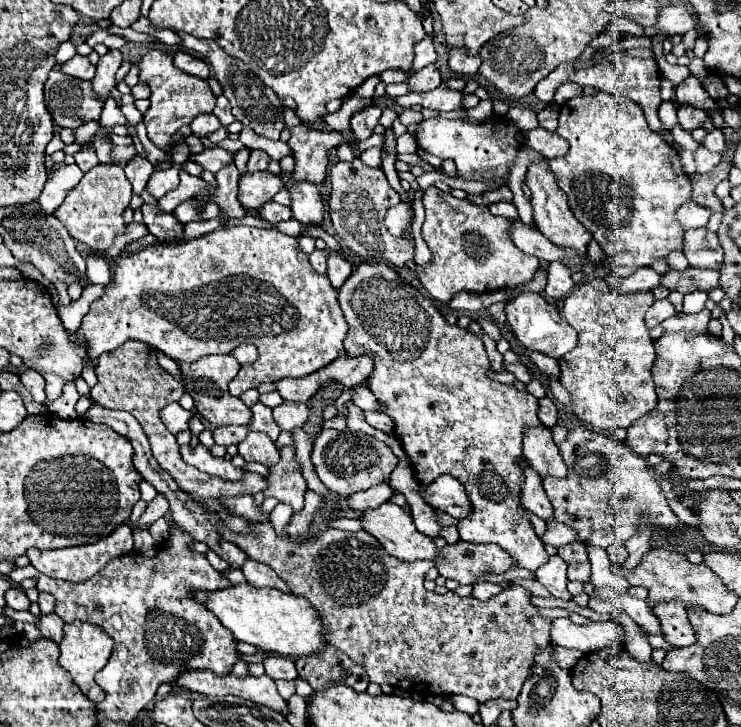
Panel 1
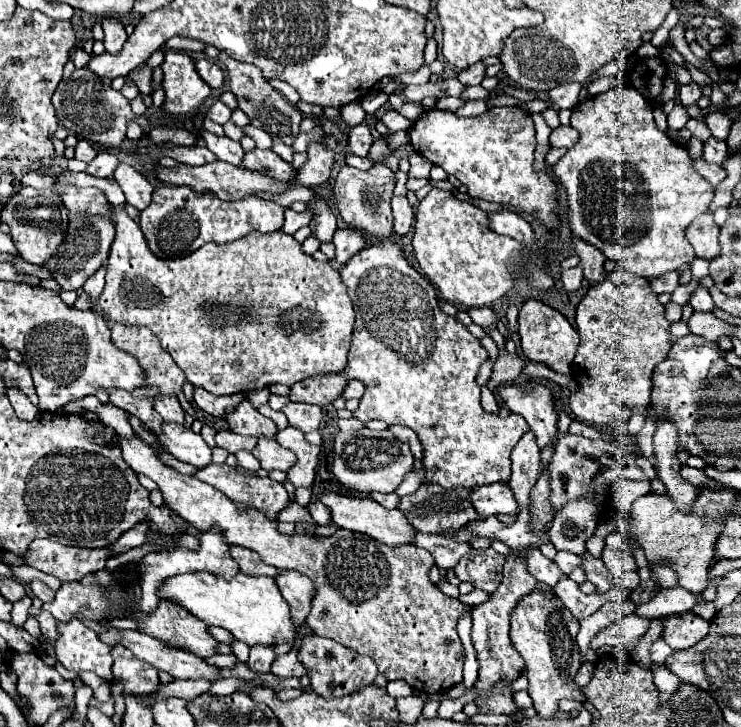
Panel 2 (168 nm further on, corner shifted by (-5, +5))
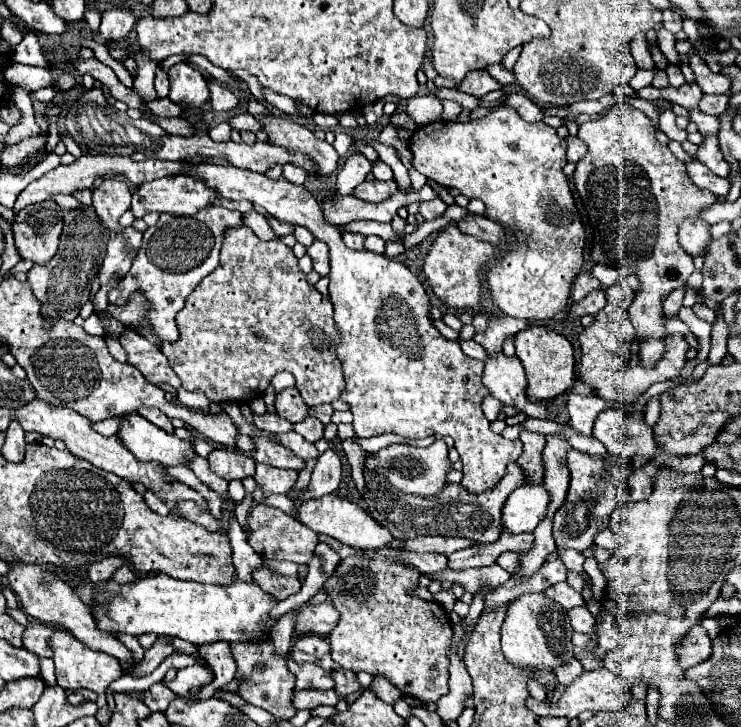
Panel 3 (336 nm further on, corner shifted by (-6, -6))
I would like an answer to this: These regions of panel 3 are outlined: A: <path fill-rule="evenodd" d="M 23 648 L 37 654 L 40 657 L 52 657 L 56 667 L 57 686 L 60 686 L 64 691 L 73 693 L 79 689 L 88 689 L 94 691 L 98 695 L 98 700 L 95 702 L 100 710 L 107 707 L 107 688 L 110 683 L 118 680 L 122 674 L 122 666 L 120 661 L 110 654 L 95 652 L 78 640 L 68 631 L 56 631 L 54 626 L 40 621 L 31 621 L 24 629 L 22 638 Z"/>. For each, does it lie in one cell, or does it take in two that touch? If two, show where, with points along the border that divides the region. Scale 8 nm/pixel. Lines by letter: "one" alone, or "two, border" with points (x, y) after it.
A: two, border (55, 630), (48, 638), (48, 645), (51, 648), (52, 656)

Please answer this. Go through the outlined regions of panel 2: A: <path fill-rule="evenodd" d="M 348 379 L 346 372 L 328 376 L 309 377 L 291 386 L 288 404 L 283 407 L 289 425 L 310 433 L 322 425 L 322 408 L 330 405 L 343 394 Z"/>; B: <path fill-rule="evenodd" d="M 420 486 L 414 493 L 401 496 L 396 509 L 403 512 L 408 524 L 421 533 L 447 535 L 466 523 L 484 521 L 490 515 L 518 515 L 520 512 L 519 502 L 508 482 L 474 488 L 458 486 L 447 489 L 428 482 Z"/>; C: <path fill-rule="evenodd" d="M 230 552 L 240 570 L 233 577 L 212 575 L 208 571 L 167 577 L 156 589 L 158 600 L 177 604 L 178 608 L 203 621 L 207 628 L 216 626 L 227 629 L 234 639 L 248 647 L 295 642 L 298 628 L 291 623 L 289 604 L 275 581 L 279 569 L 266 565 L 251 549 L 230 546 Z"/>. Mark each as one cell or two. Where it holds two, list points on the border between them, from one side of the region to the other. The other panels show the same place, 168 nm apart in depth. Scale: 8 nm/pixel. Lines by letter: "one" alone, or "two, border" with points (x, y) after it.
A: two, border (289, 401), (307, 402), (322, 407)
B: two, border (472, 488), (470, 492), (471, 501), (485, 518)
C: two, border (240, 569), (246, 574), (266, 575), (274, 578)

